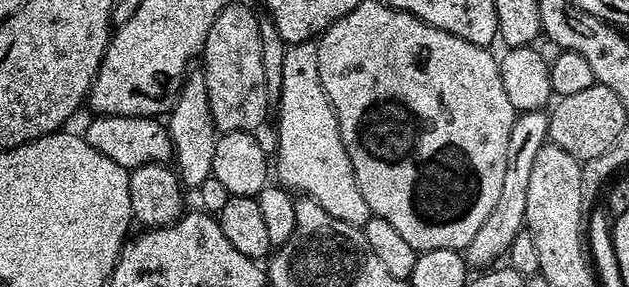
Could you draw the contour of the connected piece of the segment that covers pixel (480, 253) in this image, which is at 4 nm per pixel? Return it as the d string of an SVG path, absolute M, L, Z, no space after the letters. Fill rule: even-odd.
M527 110L518 113L513 119L511 140L507 140L507 172L503 176L503 185L499 191L499 200L495 208L491 208L491 216L483 220L483 228L471 236L471 244L464 248L465 265L489 268L494 265L497 257L508 255L515 236L519 236L526 229L527 216L527 184L531 184L531 171L535 164L535 156L539 156L539 148L547 144L549 137L549 115L545 110Z

